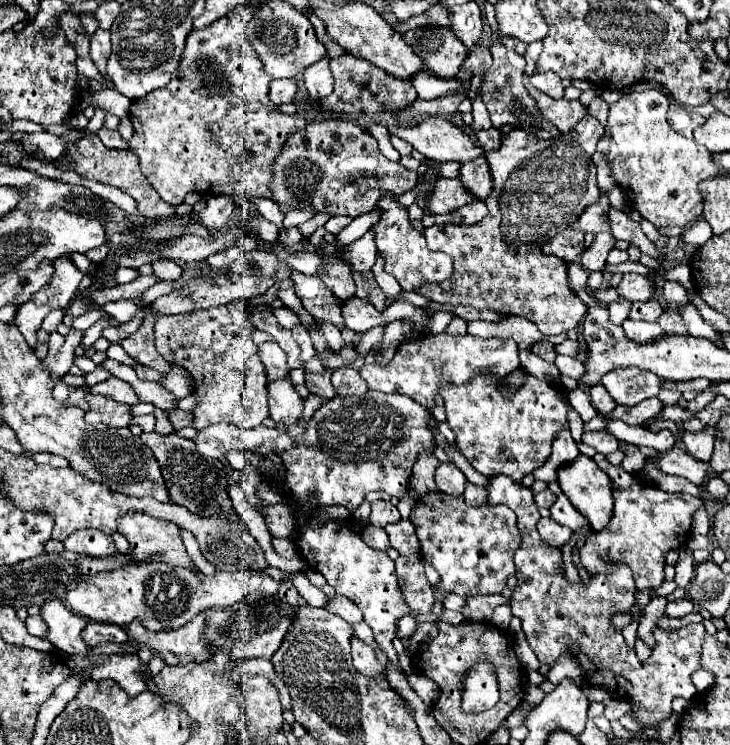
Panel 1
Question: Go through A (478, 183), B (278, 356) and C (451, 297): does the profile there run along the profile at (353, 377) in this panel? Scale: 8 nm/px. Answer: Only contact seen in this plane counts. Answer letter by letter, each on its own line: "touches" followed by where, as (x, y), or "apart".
A: apart
B: apart
C: apart

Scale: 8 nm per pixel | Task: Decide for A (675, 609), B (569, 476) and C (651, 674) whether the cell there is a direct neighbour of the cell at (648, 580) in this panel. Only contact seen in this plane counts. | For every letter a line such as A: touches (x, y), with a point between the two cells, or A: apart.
A: apart
B: touches (612, 493)
C: touches (617, 561)

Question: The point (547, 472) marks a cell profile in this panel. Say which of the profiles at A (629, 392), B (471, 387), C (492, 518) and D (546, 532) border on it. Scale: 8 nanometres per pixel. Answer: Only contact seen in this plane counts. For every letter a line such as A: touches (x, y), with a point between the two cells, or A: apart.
A: apart
B: touches (550, 449)
C: apart
D: apart

